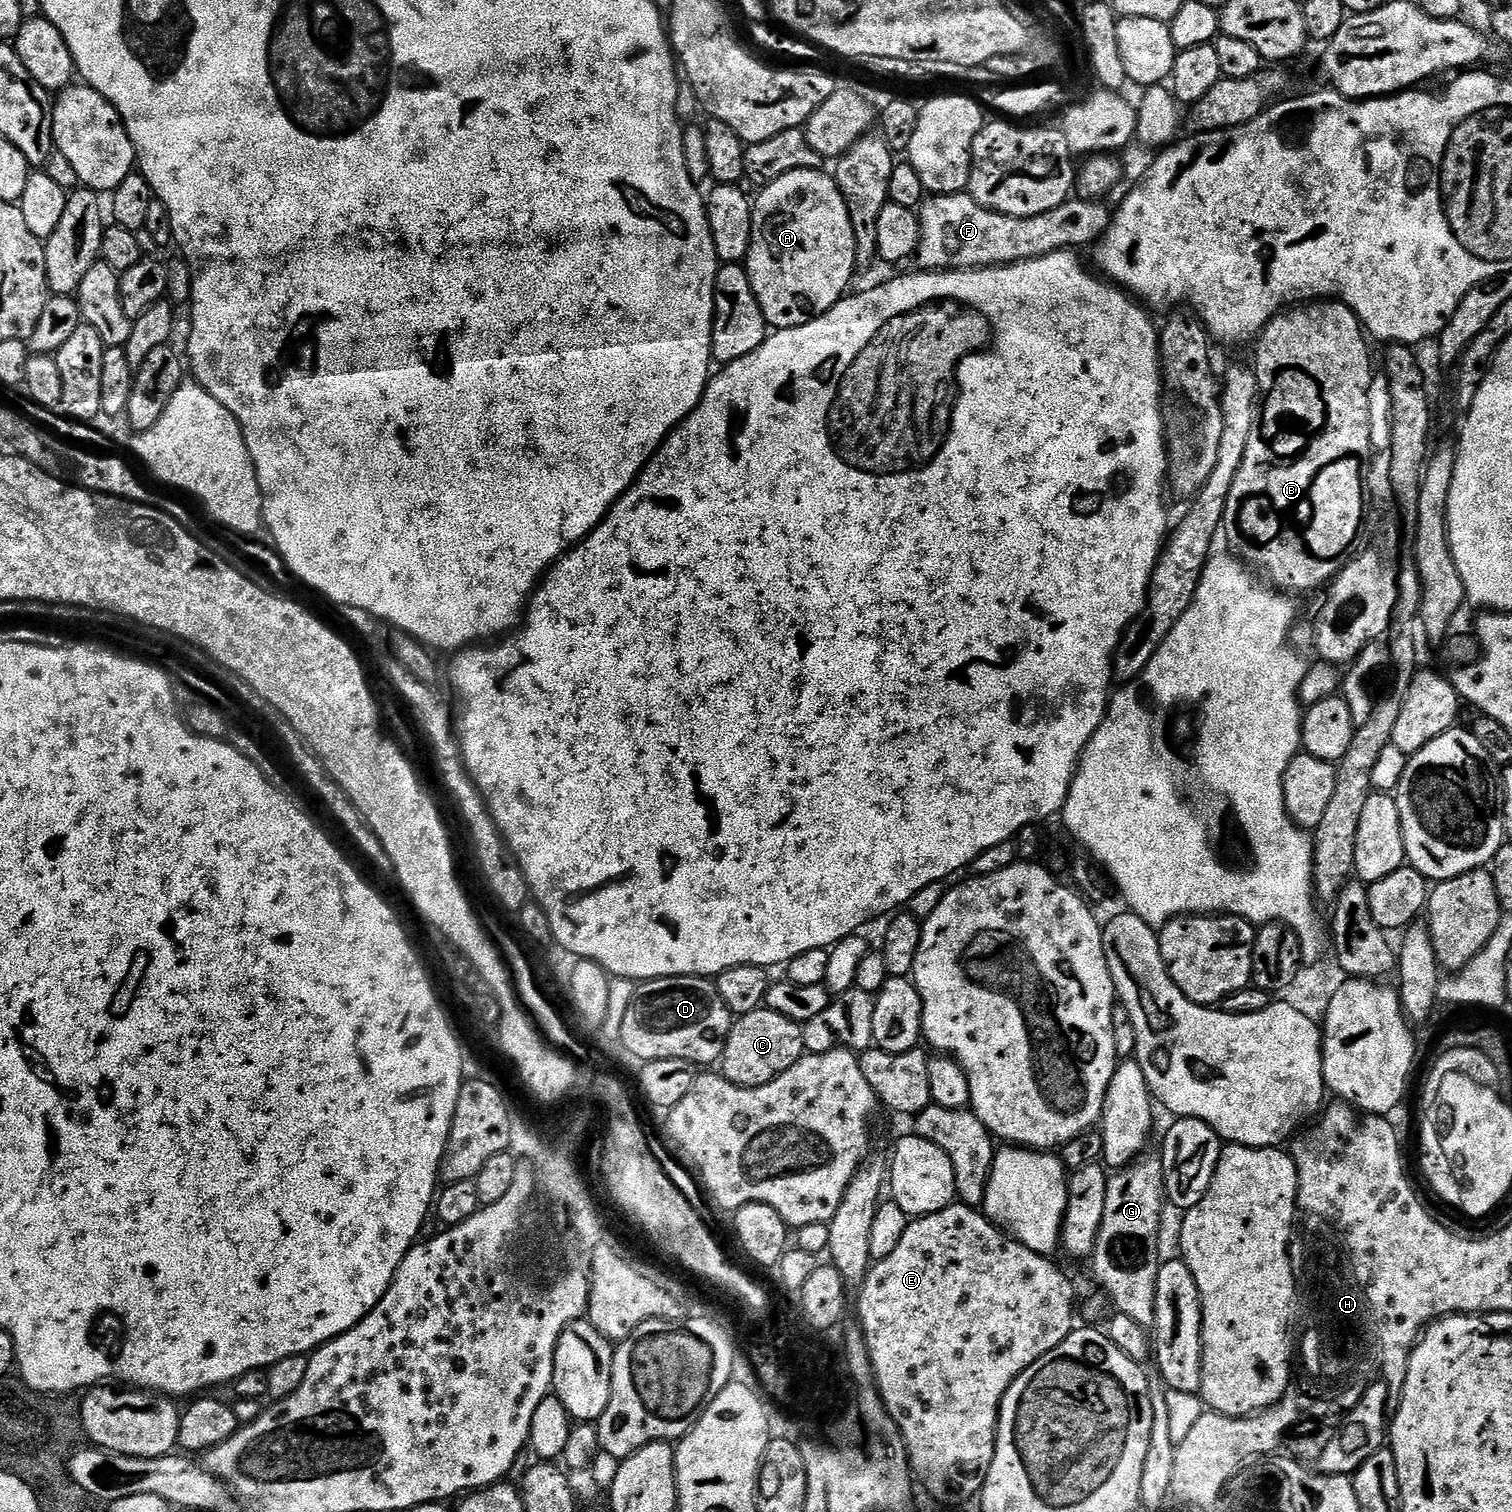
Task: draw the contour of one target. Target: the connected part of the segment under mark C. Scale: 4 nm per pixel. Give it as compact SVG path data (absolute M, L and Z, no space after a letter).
M762 1006L750 1014L733 1019L718 1068L730 1082L743 1088L757 1088L766 1086L766 1082L790 1070L790 1066L794 1066L805 1055L803 1023Z

